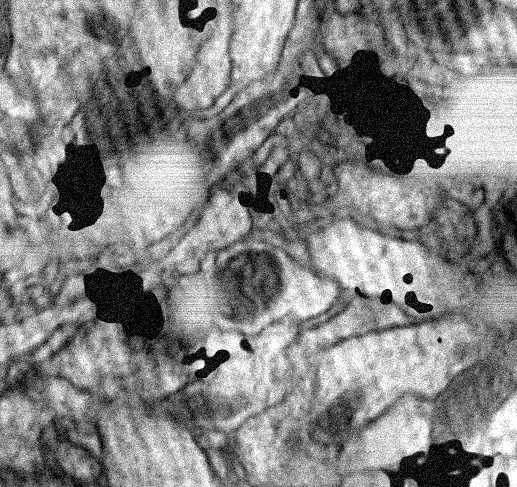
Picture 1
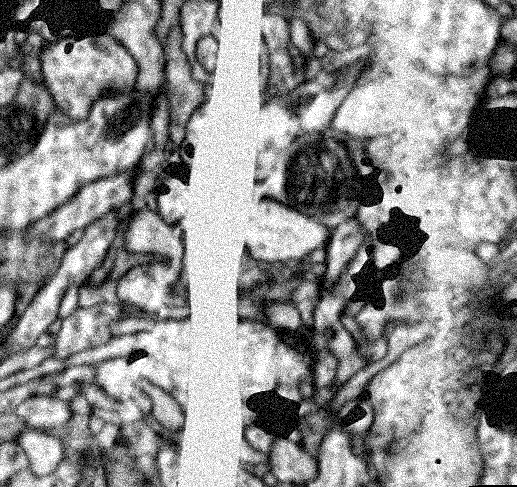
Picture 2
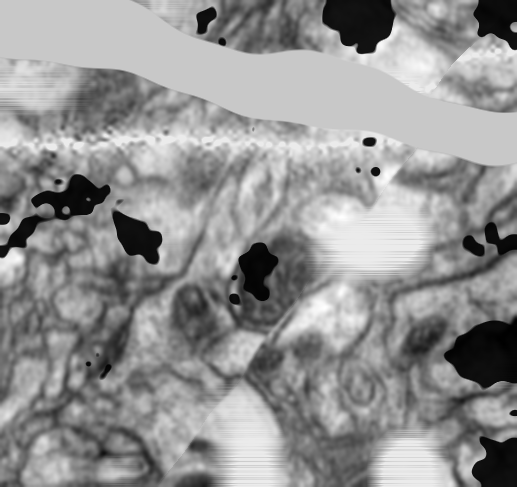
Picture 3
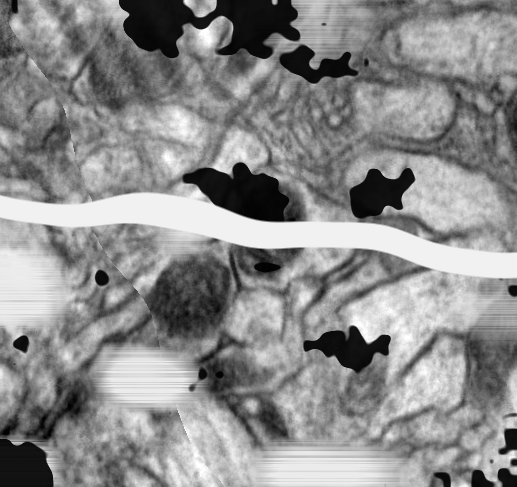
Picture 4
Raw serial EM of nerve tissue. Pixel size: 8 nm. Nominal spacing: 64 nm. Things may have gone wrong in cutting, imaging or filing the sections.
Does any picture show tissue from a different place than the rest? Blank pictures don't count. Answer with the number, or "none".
none

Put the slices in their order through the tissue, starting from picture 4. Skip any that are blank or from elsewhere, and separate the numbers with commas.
4, 1, 3, 2

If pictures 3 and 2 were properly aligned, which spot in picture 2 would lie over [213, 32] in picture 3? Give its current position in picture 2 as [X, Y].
[387, 367]

